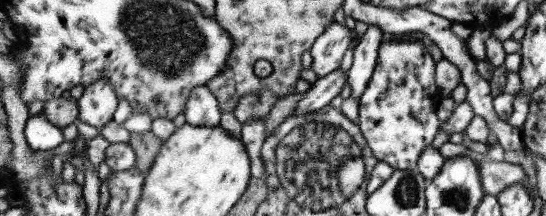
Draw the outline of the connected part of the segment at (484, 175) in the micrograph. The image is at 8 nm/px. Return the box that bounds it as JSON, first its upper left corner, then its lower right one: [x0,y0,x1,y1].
[478,160,529,195]

